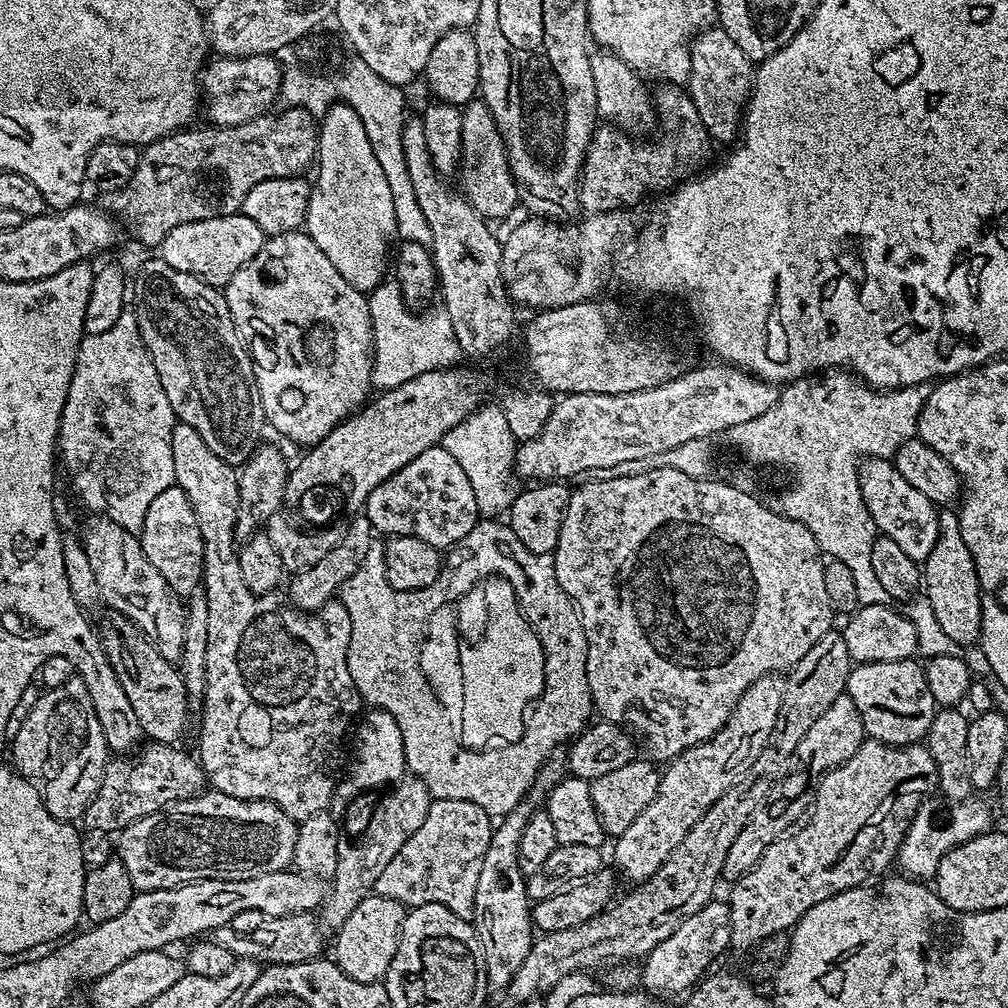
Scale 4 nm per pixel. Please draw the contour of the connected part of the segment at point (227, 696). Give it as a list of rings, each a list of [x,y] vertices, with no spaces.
[[[177,422],[174,426],[174,434],[170,438],[170,450],[174,450],[174,474],[176,475],[175,487],[181,488],[186,494],[186,498],[190,502],[190,506],[194,510],[194,514],[198,518],[198,530],[202,534],[202,546],[204,547],[204,575],[202,577],[202,591],[206,594],[206,610],[208,617],[206,618],[206,674],[204,675],[204,699],[202,707],[204,707],[204,717],[200,720],[200,752],[198,751],[198,759],[200,765],[204,768],[204,774],[211,787],[222,794],[230,794],[230,798],[242,798],[243,800],[265,800],[274,806],[278,806],[287,816],[294,821],[305,820],[310,818],[310,814],[318,814],[325,811],[333,803],[336,795],[336,785],[338,777],[342,772],[342,764],[340,768],[340,759],[344,756],[344,735],[353,727],[354,721],[361,715],[362,701],[359,690],[354,686],[354,678],[350,674],[350,666],[348,665],[348,647],[350,646],[350,614],[346,614],[346,606],[344,601],[339,598],[333,598],[324,603],[323,606],[311,617],[312,620],[308,624],[308,628],[272,628],[272,624],[268,620],[260,620],[264,616],[264,611],[268,608],[268,600],[255,596],[250,590],[250,586],[246,586],[246,582],[242,580],[242,566],[240,565],[240,558],[238,555],[238,541],[236,538],[236,519],[238,518],[238,502],[240,501],[240,481],[238,479],[238,472],[235,467],[226,462],[222,462],[222,458],[218,458],[218,454],[214,454],[214,450],[210,450],[210,446],[206,446],[206,442],[198,434],[198,430],[194,430],[194,426],[186,426],[185,424]]]

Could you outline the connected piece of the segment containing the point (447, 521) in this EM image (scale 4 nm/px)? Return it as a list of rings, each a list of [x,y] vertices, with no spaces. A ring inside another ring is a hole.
[[[442,446],[427,448],[418,454],[418,458],[402,466],[402,470],[386,478],[386,482],[374,486],[362,512],[373,529],[377,533],[385,532],[385,537],[422,538],[422,542],[430,542],[430,546],[441,550],[451,549],[452,545],[466,538],[481,519],[470,478],[466,478],[462,466],[458,466]]]

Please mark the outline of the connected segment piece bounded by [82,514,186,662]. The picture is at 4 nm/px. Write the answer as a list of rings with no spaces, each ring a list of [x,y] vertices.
[[[92,514],[87,517],[88,525],[82,532],[82,543],[86,559],[98,578],[100,599],[112,607],[113,613],[125,616],[140,627],[140,631],[155,644],[162,658],[179,661],[184,646],[184,625],[186,608],[181,597],[170,587],[162,574],[150,563],[150,558],[140,545],[140,537],[135,532],[127,532],[118,522],[108,516]]]

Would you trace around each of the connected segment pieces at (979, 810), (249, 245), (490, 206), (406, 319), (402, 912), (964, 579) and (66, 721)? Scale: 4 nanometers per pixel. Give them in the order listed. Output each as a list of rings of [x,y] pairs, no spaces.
[[[943,798],[925,799],[908,824],[904,840],[900,843],[899,871],[921,882],[931,881],[938,870],[938,862],[942,862],[942,858],[950,854],[954,846],[962,846],[962,842],[970,842],[970,838],[989,831],[993,827],[992,812],[982,801],[976,799],[955,802]]]
[[[243,214],[206,218],[174,226],[174,230],[170,230],[170,234],[166,234],[166,238],[162,238],[162,242],[158,245],[158,256],[166,262],[166,266],[174,266],[174,270],[182,270],[182,274],[194,274],[194,278],[223,289],[230,282],[230,278],[234,278],[234,274],[238,274],[238,270],[242,270],[242,266],[246,266],[246,262],[250,262],[250,258],[254,258],[258,250],[262,250],[265,239],[264,231]]]
[[[472,100],[463,109],[462,124],[463,162],[462,176],[466,182],[463,193],[465,200],[474,206],[480,216],[488,220],[502,218],[519,203],[519,185],[509,170],[504,141],[497,130],[493,116],[482,100]]]
[[[395,282],[379,284],[367,293],[372,323],[372,386],[376,390],[387,390],[410,382],[418,374],[433,372],[439,368],[459,365],[462,353],[458,338],[450,326],[450,318],[443,310],[429,316],[415,316],[413,309],[404,301],[400,286]]]
[[[369,894],[350,910],[350,918],[342,922],[336,936],[334,962],[350,978],[358,982],[374,984],[383,981],[386,970],[394,958],[394,950],[400,941],[402,922],[406,915],[405,905],[394,898]]]
[[[944,508],[937,516],[938,538],[935,540],[933,550],[930,550],[930,554],[922,562],[922,590],[924,597],[930,600],[936,620],[946,636],[951,638],[955,645],[970,646],[980,637],[982,589],[974,568],[974,560],[962,539],[959,513]]]
[[[73,678],[61,688],[49,688],[41,693],[24,721],[15,725],[10,740],[11,763],[21,776],[42,790],[46,810],[54,818],[76,822],[95,798],[110,759],[110,749],[83,680]]]

